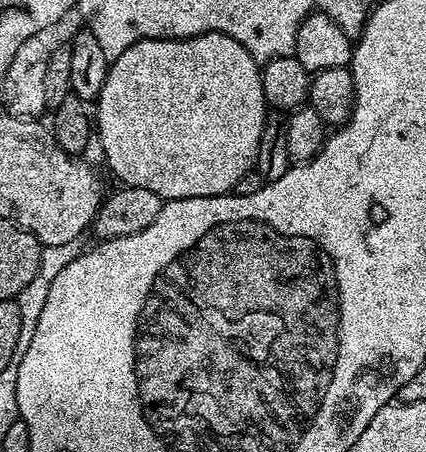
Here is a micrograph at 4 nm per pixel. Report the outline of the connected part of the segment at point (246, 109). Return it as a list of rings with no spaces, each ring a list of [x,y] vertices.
[[[215,31],[191,39],[141,39],[128,49],[124,49],[120,57],[112,60],[108,77],[104,77],[104,89],[100,89],[96,100],[96,143],[102,146],[102,155],[106,158],[111,173],[119,179],[119,184],[148,189],[160,196],[163,201],[212,197],[230,193],[236,181],[244,177],[244,173],[255,170],[256,153],[260,149],[260,133],[264,133],[267,118],[268,104],[262,88],[259,60],[254,59],[252,53],[248,53],[248,49],[240,45],[240,41]]]

